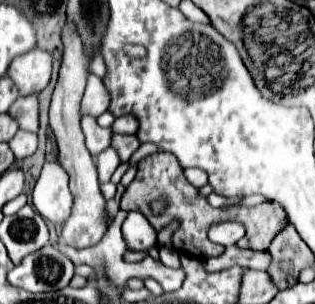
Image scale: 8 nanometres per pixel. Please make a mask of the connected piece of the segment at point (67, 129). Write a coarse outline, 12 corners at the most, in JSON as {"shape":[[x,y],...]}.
{"shape":[[72,20],[62,28],[50,102],[58,162],[74,206],[60,238],[72,248],[106,234],[106,200],[80,130],[88,68]]}

